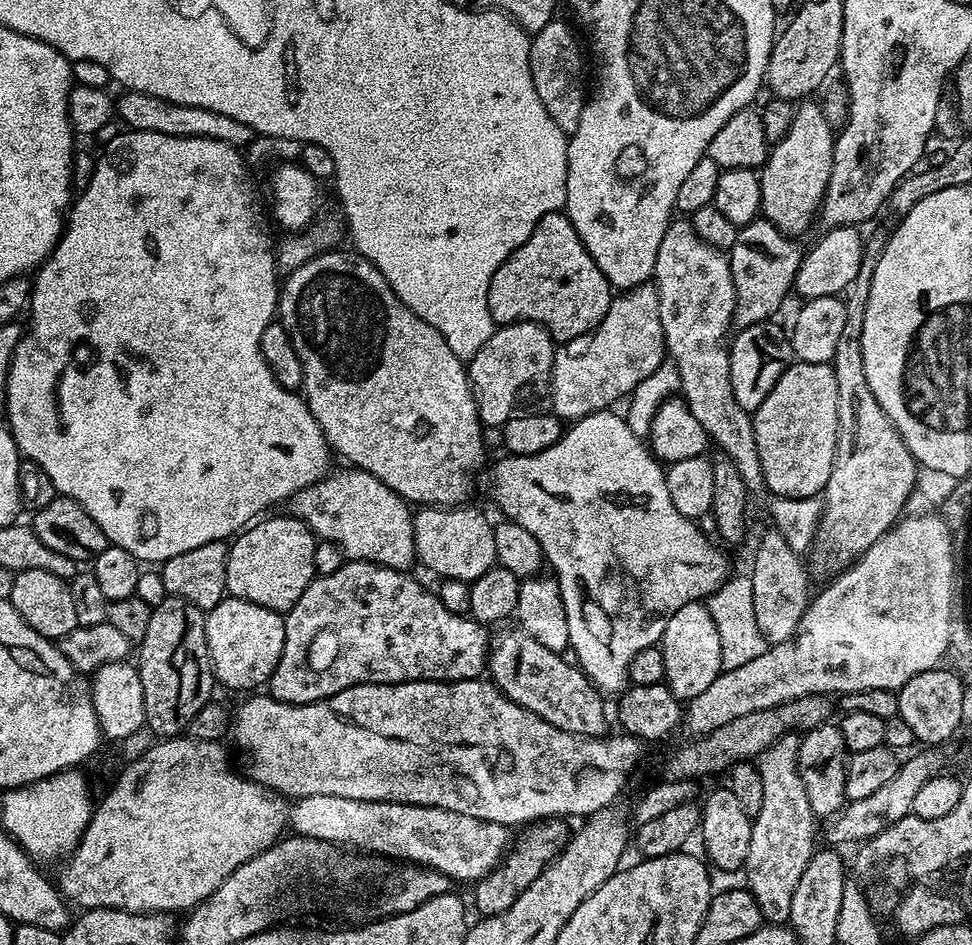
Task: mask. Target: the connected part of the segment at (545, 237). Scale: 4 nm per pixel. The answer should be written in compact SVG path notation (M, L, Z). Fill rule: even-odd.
M559 211L542 217L538 226L534 226L527 242L518 246L518 250L514 250L514 254L510 254L510 258L506 258L502 266L498 266L498 270L494 270L494 278L490 278L488 305L492 320L498 326L529 320L541 324L552 335L553 341L563 342L585 336L596 328L598 322L602 322L613 295L612 285L608 283L608 279L604 277L594 258L590 258L586 246L580 241L580 236L574 230L567 215Z

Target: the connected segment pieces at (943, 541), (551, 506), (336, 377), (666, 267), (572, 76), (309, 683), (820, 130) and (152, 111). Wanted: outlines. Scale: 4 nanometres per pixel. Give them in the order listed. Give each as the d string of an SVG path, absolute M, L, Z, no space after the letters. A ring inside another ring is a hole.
M905 515L896 521L896 525L886 534L882 534L878 538L878 542L874 542L874 546L870 546L857 558L855 564L849 564L843 572L835 577L833 584L828 584L820 593L811 597L808 610L804 613L800 620L800 630L792 637L787 644L774 644L765 647L762 654L758 654L758 658L746 662L746 666L738 666L737 668L725 668L719 676L714 678L714 682L710 682L710 686L706 686L706 690L702 690L702 694L698 694L693 700L687 701L686 711L682 716L682 724L686 729L688 727L688 736L699 738L710 734L714 730L718 730L718 726L730 726L730 722L734 722L734 718L743 718L745 714L754 714L754 710L766 710L767 708L776 708L779 704L786 703L787 700L797 700L803 696L819 696L821 694L843 694L845 692L853 692L854 690L898 690L906 682L910 682L910 678L914 678L918 674L922 674L926 670L937 667L945 659L948 643L950 642L948 622L948 595L949 595L949 573L952 572L953 563L949 559L948 533L940 521L933 519L923 519L920 515Z
M605 410L603 412L595 412L589 416L584 416L581 420L575 421L571 425L572 428L565 431L559 438L558 442L554 442L554 446L546 446L546 450L542 450L538 454L530 454L529 456L514 456L511 454L505 455L503 458L505 460L500 460L492 468L492 473L488 476L488 484L492 487L492 500L494 503L500 507L500 516L518 522L522 526L526 526L526 530L530 530L530 534L534 534L534 538L538 542L540 551L542 553L543 559L548 560L552 563L551 571L554 573L558 586L560 587L560 593L562 594L562 602L566 606L566 623L570 626L570 638L568 639L568 648L570 649L571 655L574 657L575 663L587 674L588 679L600 689L601 693L609 694L608 692L616 692L615 694L620 694L629 687L630 681L628 679L628 668L634 662L634 658L642 650L651 648L653 646L659 645L664 638L664 631L666 630L666 622L674 614L674 610L681 608L683 604L689 604L692 600L703 601L705 598L712 595L716 589L721 588L724 585L724 581L729 579L730 571L728 572L728 560L724 557L725 549L723 547L715 548L711 544L712 540L705 535L702 530L699 529L697 521L695 519L688 519L678 512L674 508L674 503L670 500L670 493L667 490L667 478L665 476L665 469L662 467L661 461L657 460L655 456L652 455L649 445L638 435L634 434L630 430L630 426L627 425L625 417L618 414L615 416L615 411Z
M325 250L320 255L308 260L302 266L291 269L287 273L288 281L283 281L278 301L278 320L290 334L294 350L302 362L304 383L302 395L308 401L310 414L314 414L314 422L322 430L329 449L336 452L351 467L360 468L363 472L374 474L390 490L394 490L402 499L416 506L460 506L468 496L468 472L476 472L484 464L484 432L480 423L480 415L472 397L472 385L468 383L468 370L465 361L459 360L446 346L446 338L434 330L414 310L407 308L394 294L390 282L382 278L380 271L371 262L355 250Z
M673 219L666 234L662 234L662 246L658 246L654 283L660 295L666 352L680 375L679 395L690 414L698 418L702 430L708 432L709 441L715 447L717 444L726 459L738 466L738 474L742 474L748 493L763 493L764 475L758 458L758 442L754 442L752 417L738 406L738 398L734 398L734 386L730 382L726 341L734 328L736 287L727 255L710 246L710 242L702 242L691 219Z
M554 18L542 30L538 30L530 39L530 78L534 78L534 90L538 90L538 98L542 98L542 106L546 106L546 114L558 122L558 126L566 133L573 133L578 130L578 118L582 118L582 110L586 103L586 91L584 92L584 56L580 53L580 44L576 41L576 36L572 33L572 28L568 24L563 24L560 18Z
M345 559L343 566L334 570L334 574L317 576L312 580L310 586L302 590L302 598L298 598L298 602L294 602L292 609L284 616L286 638L282 646L282 658L270 681L271 696L287 704L309 704L325 700L350 686L359 684L404 684L415 680L475 680L483 677L490 655L489 629L468 616L456 616L450 610L446 610L446 606L442 606L439 595L433 589L431 592L430 589L423 588L414 577L408 575L412 574L399 568L387 568L365 560Z
M804 102L795 109L792 125L781 140L771 145L768 158L759 169L763 219L785 236L800 238L817 219L820 203L830 182L834 154L834 128L821 112L821 105ZM801 107L801 108L800 108Z
M121 91L114 100L114 112L121 125L134 132L157 132L171 136L193 136L194 138L214 138L218 142L226 142L234 148L243 149L253 140L254 133L246 122L238 122L238 118L229 118L226 114L218 114L218 110L202 110L202 106L182 106L174 102L159 100L154 94Z

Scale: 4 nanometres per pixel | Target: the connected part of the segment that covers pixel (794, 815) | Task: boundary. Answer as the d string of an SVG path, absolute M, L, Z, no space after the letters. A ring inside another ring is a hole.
M789 734L779 736L760 757L758 767L762 776L762 810L752 821L750 850L746 850L743 875L748 875L746 887L754 894L758 908L765 921L772 926L784 926L790 918L790 902L794 890L802 879L802 870L810 862L814 845L812 839L818 836L818 817L810 810L810 798L806 798L806 786L796 771L800 736Z

